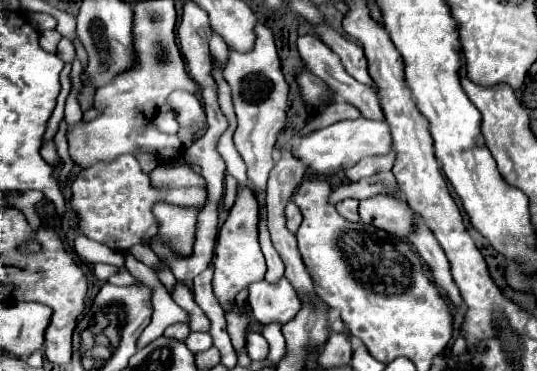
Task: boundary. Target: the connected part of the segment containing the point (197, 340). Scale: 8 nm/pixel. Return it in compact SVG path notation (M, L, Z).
M191 333L191 335L187 337L185 345L187 345L193 353L197 353L197 351L209 349L209 347L213 345L213 339L211 339L209 333Z

